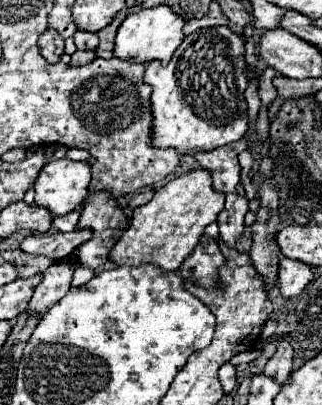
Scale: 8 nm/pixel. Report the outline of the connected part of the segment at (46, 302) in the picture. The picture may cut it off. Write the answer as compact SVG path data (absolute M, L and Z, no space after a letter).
M73 259L55 261L51 265L51 269L47 269L43 273L43 281L35 287L35 293L33 293L27 309L31 313L43 313L53 303L57 303L69 291L75 269L77 269L77 261L73 261Z

